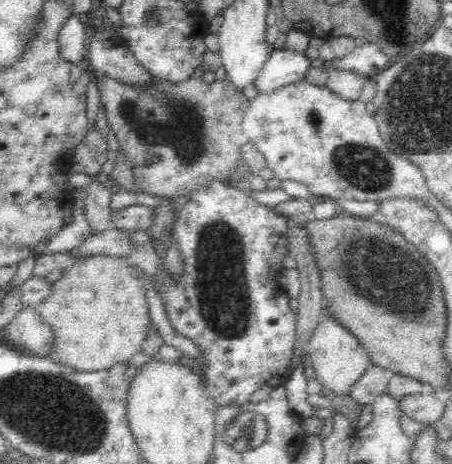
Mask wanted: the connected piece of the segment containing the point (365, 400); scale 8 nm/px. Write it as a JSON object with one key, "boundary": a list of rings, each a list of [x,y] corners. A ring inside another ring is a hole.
{"boundary":[[[370,365],[363,377],[351,388],[349,397],[360,406],[372,404],[382,393],[387,391],[389,379],[382,367]]]}

